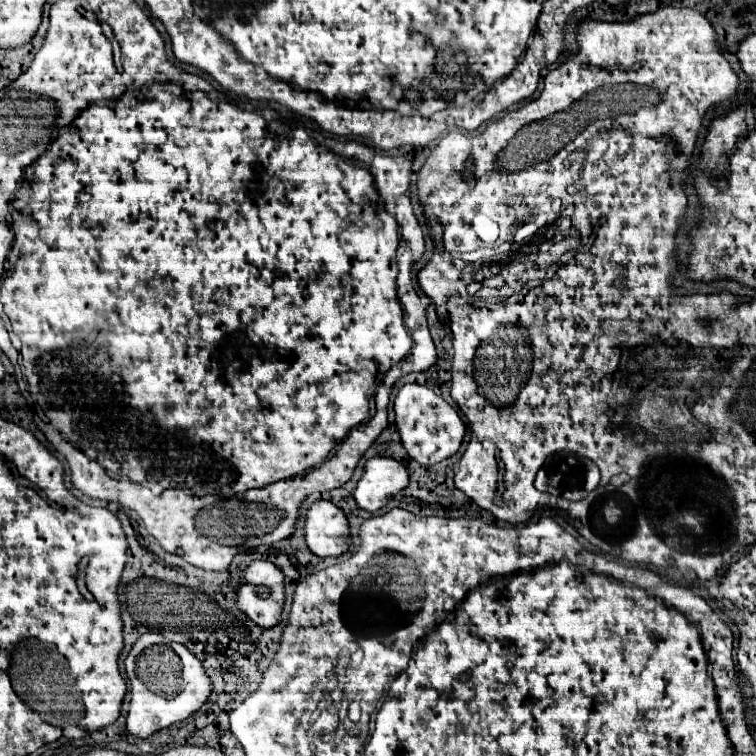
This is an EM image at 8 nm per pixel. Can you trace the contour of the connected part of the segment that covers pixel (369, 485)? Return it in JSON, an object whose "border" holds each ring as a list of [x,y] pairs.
{"border":[[[375,456],[367,460],[365,472],[355,486],[353,496],[359,508],[375,512],[383,508],[407,484],[409,484],[409,474],[401,462],[385,456]]]}

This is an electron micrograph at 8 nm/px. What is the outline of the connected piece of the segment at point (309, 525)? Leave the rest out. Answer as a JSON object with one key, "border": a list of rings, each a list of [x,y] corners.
{"border":[[[319,500],[305,514],[305,542],[315,556],[339,556],[349,548],[349,526],[341,508]]]}

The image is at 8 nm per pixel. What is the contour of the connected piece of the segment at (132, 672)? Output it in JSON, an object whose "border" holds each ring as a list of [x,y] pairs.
{"border":[[[159,632],[141,634],[133,642],[125,658],[125,672],[131,682],[127,730],[139,738],[147,738],[157,730],[189,718],[211,694],[211,680],[201,662],[183,644],[167,640]]]}

